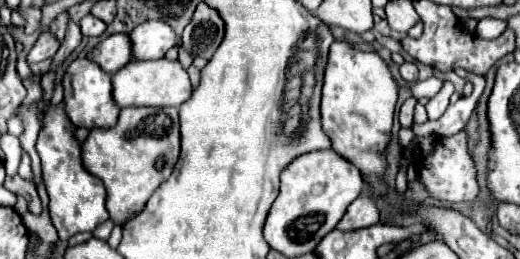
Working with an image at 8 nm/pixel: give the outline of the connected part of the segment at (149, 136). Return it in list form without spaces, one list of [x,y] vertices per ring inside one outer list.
[[[122,108],[116,126],[110,130],[90,130],[80,150],[82,150],[84,168],[92,176],[98,176],[106,186],[106,210],[110,214],[110,220],[115,225],[123,225],[132,216],[144,210],[152,192],[172,174],[172,168],[178,162],[180,156],[178,110],[176,108]]]

